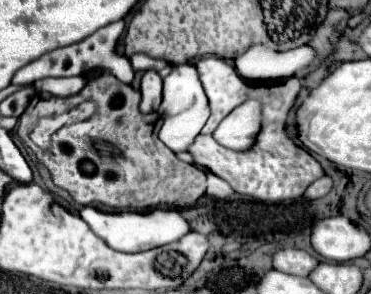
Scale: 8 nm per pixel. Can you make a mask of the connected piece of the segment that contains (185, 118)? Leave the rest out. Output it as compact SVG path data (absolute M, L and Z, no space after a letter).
M193 64L173 66L171 74L163 80L163 102L159 106L159 114L163 116L163 126L159 130L161 142L169 146L173 152L187 150L209 118L207 96L201 86L201 80L197 78L197 68Z

